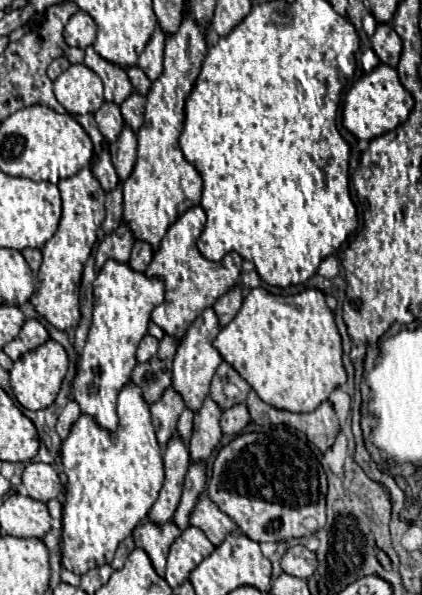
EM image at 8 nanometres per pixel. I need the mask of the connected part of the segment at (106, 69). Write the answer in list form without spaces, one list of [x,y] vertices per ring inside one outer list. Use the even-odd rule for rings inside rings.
[[[91,46],[85,50],[85,62],[83,64],[87,68],[91,68],[103,80],[107,102],[113,102],[119,106],[121,102],[125,102],[131,96],[133,86],[127,78],[127,72],[117,70],[117,66],[113,66],[111,62],[105,62]]]

